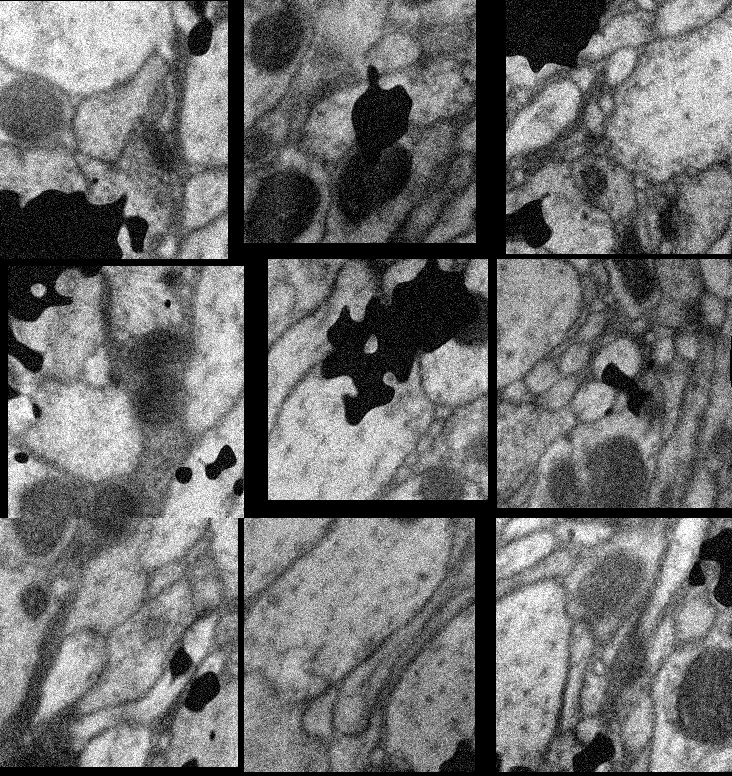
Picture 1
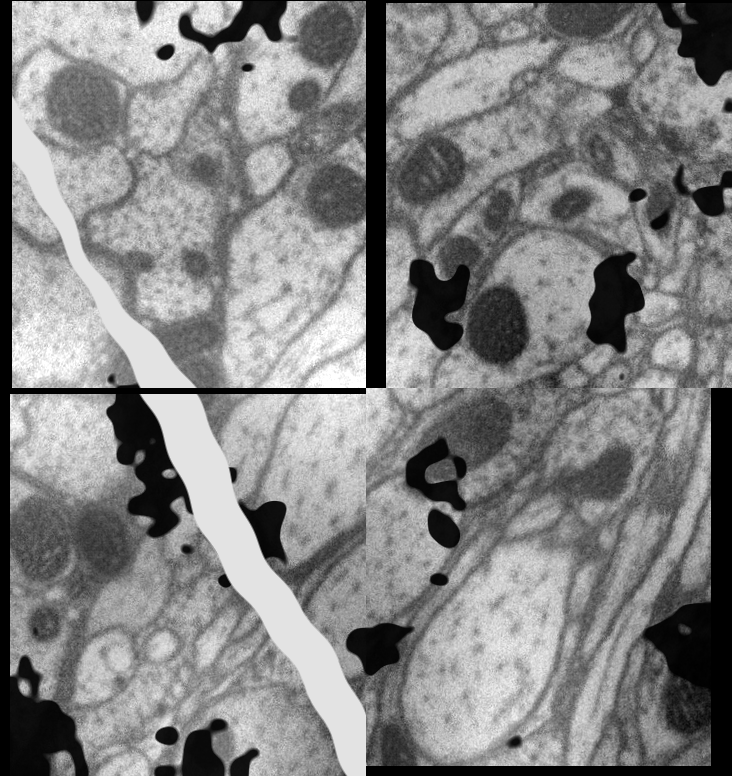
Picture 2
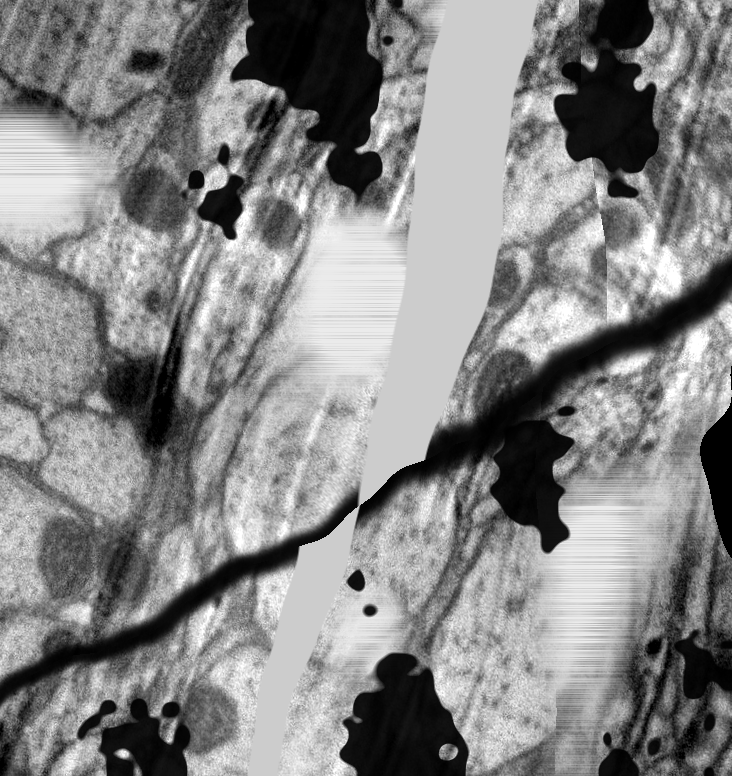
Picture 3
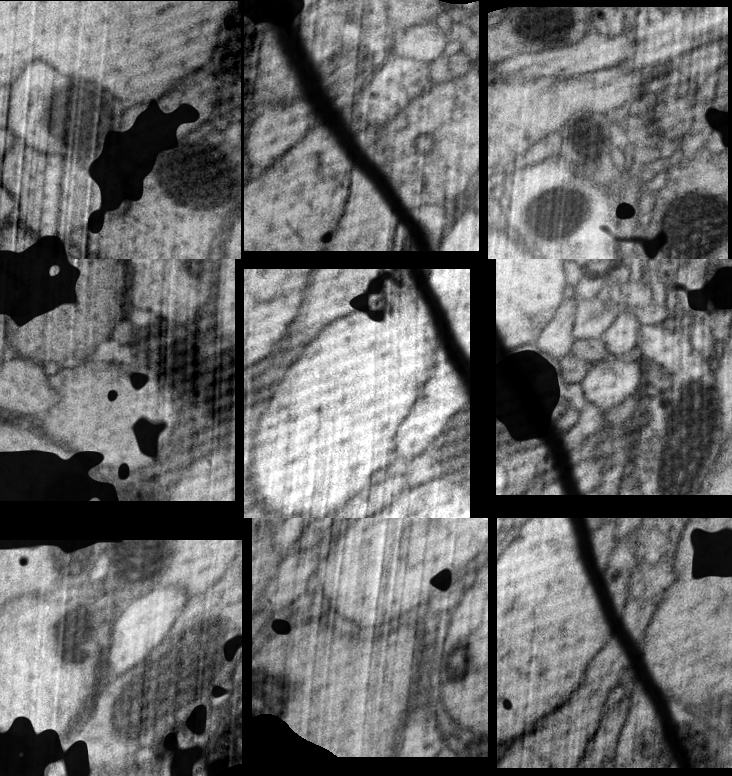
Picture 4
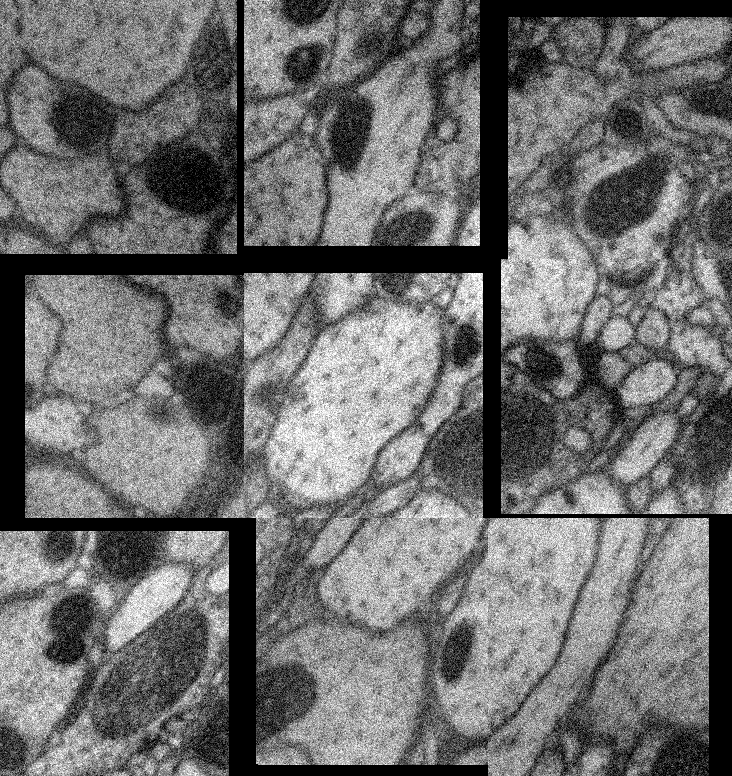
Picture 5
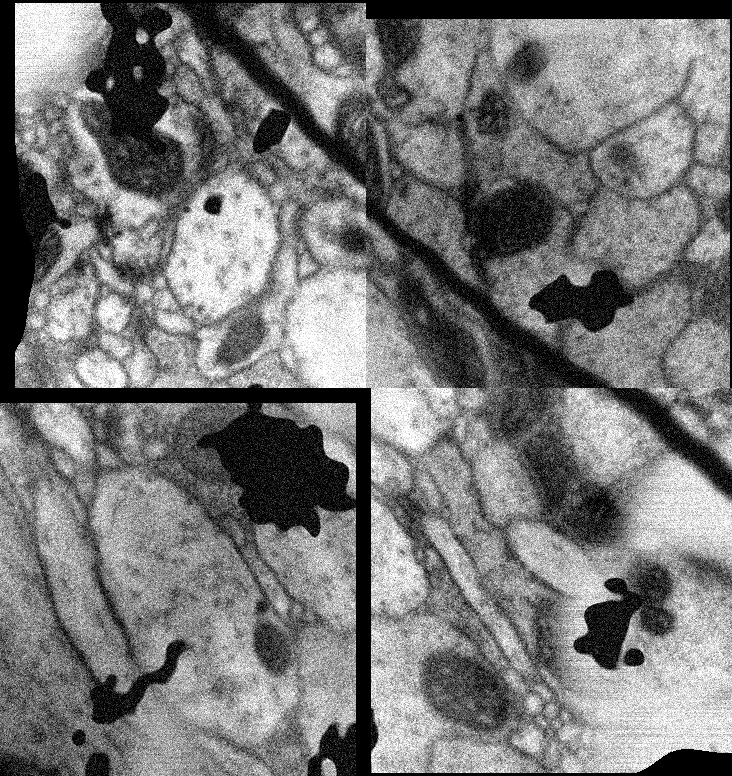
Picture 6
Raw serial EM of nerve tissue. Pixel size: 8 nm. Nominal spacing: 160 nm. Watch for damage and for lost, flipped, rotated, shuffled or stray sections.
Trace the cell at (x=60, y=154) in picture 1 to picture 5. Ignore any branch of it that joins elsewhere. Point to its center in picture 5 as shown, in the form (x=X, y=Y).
(x=58, y=197)

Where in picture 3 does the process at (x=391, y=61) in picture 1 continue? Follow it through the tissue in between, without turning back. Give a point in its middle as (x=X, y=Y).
(x=398, y=38)

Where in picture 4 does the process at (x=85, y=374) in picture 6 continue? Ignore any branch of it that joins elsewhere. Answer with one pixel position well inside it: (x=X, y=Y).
(x=611, y=381)

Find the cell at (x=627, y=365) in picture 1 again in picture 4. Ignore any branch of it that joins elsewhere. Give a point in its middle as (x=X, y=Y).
(x=620, y=337)

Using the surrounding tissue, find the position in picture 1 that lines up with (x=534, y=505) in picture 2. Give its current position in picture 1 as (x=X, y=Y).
(x=542, y=525)

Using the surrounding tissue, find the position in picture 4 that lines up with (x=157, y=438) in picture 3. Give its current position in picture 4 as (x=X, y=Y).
(x=170, y=386)

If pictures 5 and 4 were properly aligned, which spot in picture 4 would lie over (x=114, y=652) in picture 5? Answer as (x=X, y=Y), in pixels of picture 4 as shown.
(x=132, y=658)

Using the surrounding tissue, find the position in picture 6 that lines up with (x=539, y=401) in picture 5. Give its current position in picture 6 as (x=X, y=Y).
(x=201, y=411)

